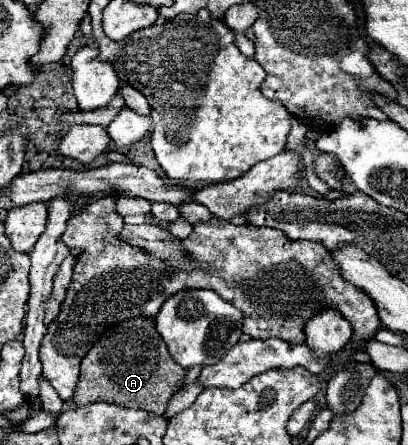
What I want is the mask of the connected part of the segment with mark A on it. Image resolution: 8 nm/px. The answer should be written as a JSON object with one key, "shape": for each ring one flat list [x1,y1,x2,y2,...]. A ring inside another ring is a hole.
{"shape":[[131,317,117,323,113,329,109,329,107,335,89,349,89,353,81,361,81,377,73,393,73,403,89,405,89,403,103,401,103,403,113,403,119,407,133,407,133,409,143,409,155,415,163,415,171,395,181,387,185,375,187,375,187,369,183,369,181,365,173,361,165,341,159,337,155,329,155,321,149,317]]}

